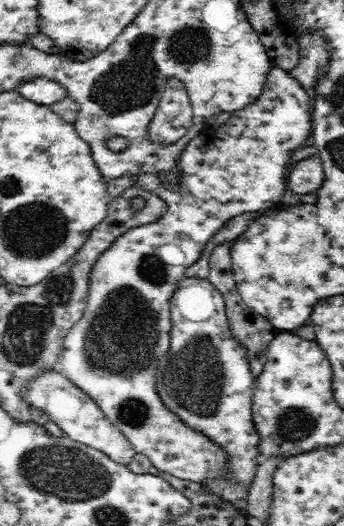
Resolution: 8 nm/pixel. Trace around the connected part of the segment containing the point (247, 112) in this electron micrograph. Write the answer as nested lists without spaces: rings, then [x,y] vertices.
[[[272,67],[261,95],[253,103],[230,112],[229,119],[216,130],[211,131],[205,126],[187,147],[181,149],[181,155],[176,159],[176,186],[165,184],[155,172],[142,173],[135,178],[133,186],[139,186],[165,200],[166,215],[153,224],[127,231],[99,257],[91,269],[85,312],[64,339],[64,349],[58,361],[59,371],[63,371],[67,379],[95,400],[111,423],[131,442],[136,453],[146,455],[159,471],[173,477],[200,484],[221,479],[229,469],[229,454],[169,410],[157,391],[157,367],[169,352],[171,343],[171,296],[177,290],[185,270],[201,258],[205,247],[219,229],[243,213],[261,212],[281,203],[287,189],[285,172],[291,153],[307,145],[307,139],[312,135],[312,102],[312,93],[303,89],[290,73],[280,67]]]

